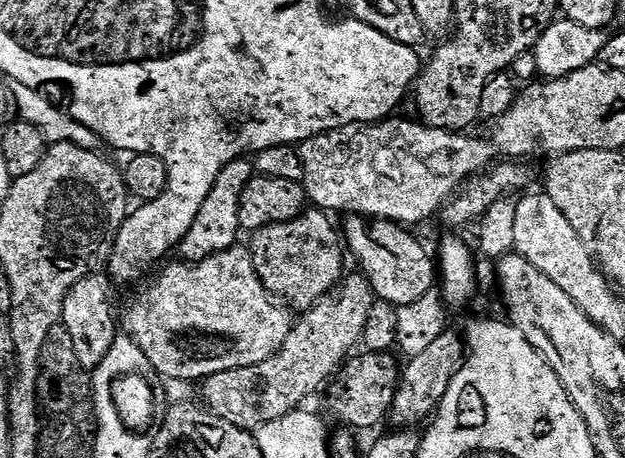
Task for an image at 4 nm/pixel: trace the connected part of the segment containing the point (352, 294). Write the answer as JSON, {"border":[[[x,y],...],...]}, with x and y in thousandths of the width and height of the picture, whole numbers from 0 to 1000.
{"border":[[[555,598],[512,657],[482,681],[483,699],[466,712],[451,742],[451,760],[429,779],[429,788],[339,814],[322,830],[322,878],[330,895],[384,937],[411,943],[413,934],[478,895],[494,862],[514,856],[578,751],[589,683],[602,659],[595,622],[584,600],[565,598]]]}

